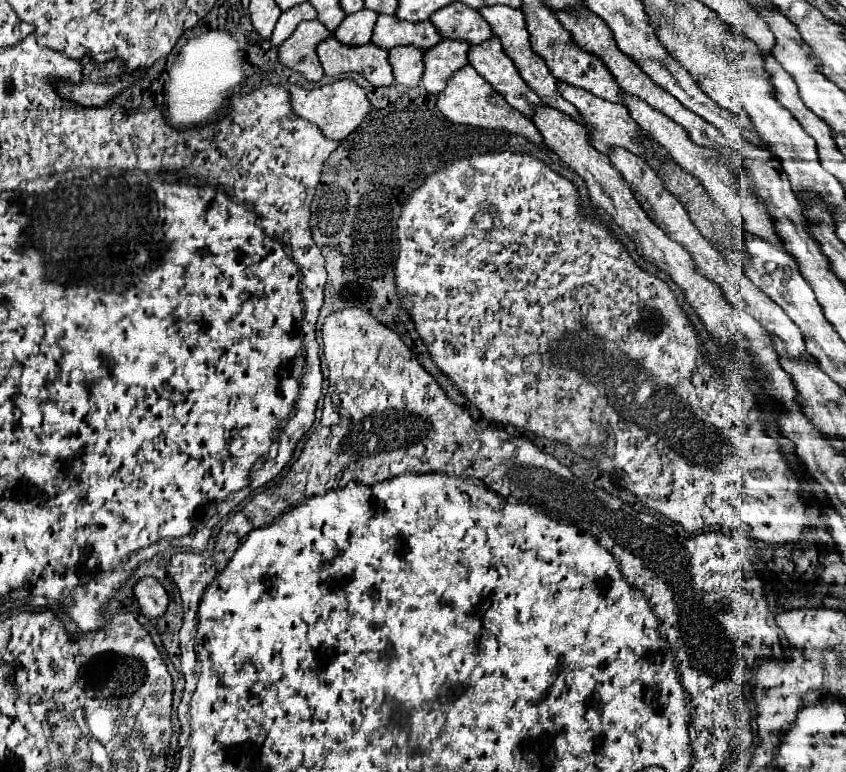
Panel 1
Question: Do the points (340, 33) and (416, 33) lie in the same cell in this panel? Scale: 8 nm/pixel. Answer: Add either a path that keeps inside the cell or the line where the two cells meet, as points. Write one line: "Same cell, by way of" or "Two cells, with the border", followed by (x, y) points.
Two cells, with the border (370, 43), (373, 28), (375, 27), (377, 18), (380, 15)

